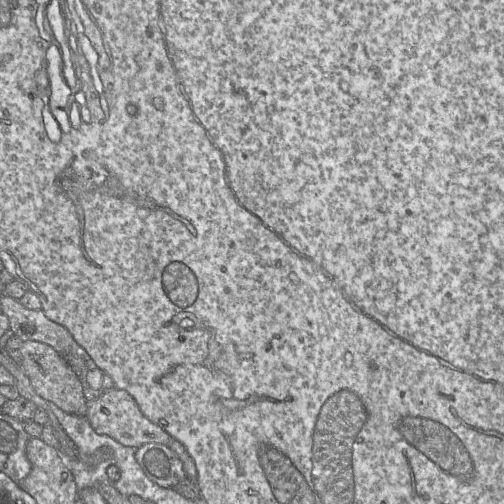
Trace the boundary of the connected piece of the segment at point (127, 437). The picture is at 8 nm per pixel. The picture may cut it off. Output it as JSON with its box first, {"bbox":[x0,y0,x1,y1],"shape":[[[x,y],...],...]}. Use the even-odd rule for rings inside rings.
{"bbox":[87,388,197,483],"shape":[[[112,388],[94,400],[87,401],[87,412],[91,426],[98,434],[106,434],[124,446],[139,448],[147,443],[160,443],[172,449],[183,463],[186,478],[197,483],[197,470],[193,458],[185,446],[170,436],[157,424],[151,422],[140,410],[135,399],[124,389]]]}

